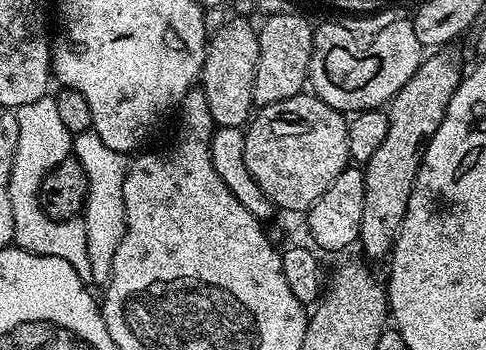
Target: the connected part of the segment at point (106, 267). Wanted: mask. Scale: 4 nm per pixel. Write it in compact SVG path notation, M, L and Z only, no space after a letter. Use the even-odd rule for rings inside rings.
M92 129L74 136L73 155L85 169L87 177L87 201L83 204L81 218L85 225L85 237L89 237L89 265L93 268L93 280L105 285L113 269L113 253L125 237L125 177L129 159L124 152L114 151L97 137Z

